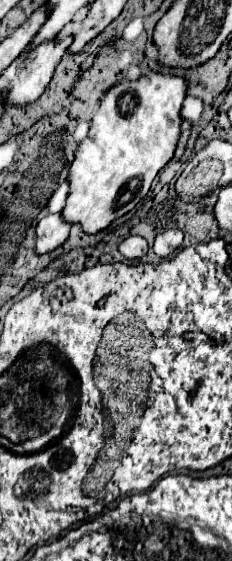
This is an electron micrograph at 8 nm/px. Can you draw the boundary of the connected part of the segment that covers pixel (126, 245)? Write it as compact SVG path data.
M128 236L120 244L120 252L128 260L138 260L138 258L142 258L142 256L148 254L148 242L144 238L140 238L140 236Z

